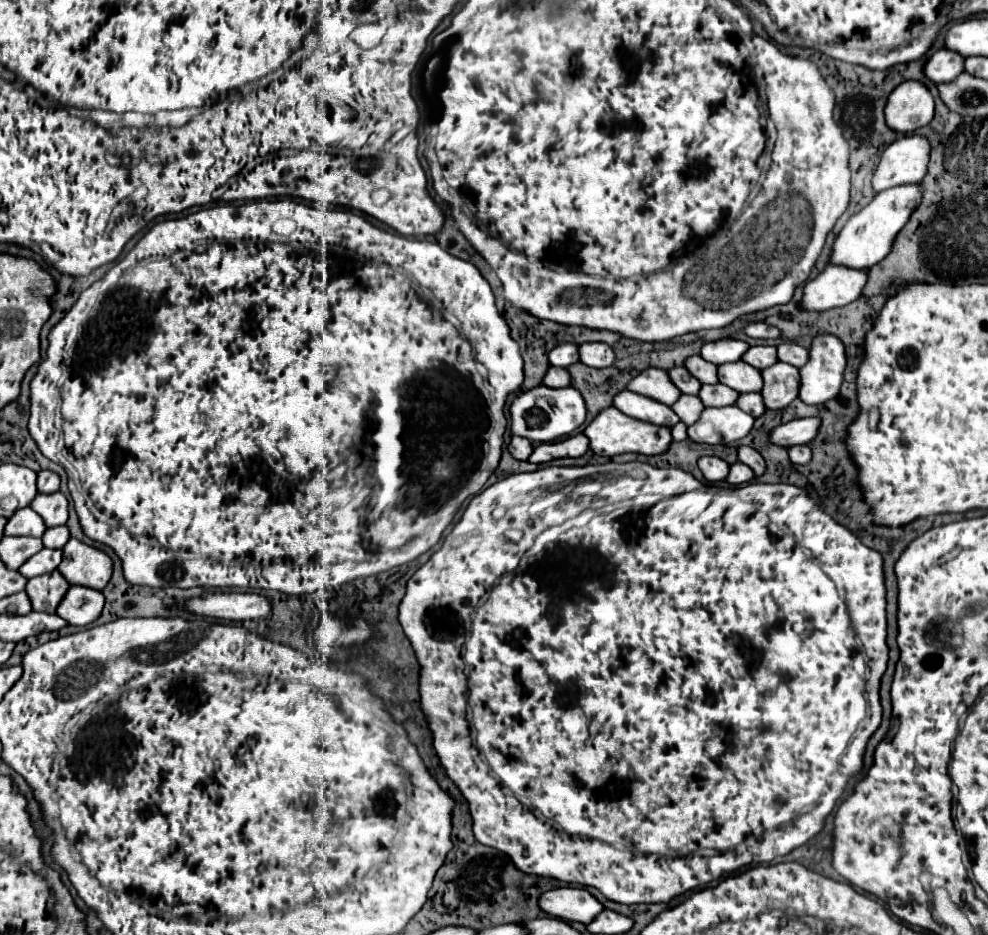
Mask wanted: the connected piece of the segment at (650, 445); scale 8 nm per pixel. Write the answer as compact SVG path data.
M606 407L584 429L584 433L586 433L586 437L590 437L590 449L598 455L606 455L606 457L614 457L614 455L620 455L620 453L658 455L658 453L664 453L672 443L670 429L672 427L660 427L660 425L652 425L652 423L646 423L646 421L638 421L634 417L626 417L616 407Z

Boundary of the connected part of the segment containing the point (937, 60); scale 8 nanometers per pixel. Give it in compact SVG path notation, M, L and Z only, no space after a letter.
M940 49L928 59L924 73L934 83L952 83L964 71L964 61L966 59L960 53Z

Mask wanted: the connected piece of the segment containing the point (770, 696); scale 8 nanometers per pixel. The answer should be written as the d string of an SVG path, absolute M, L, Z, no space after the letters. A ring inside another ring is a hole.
M609 461L596 465L546 467L546 469L540 469L536 473L514 473L514 475L502 479L502 481L496 481L494 485L486 487L484 491L480 491L468 503L468 507L466 507L460 523L444 539L442 547L408 579L408 589L406 589L406 595L404 595L402 603L400 603L400 613L398 613L400 625L402 625L404 633L406 633L406 637L410 639L410 645L412 645L414 655L416 655L418 665L420 665L420 707L422 707L422 711L426 715L426 721L428 721L428 727L432 731L434 749L436 749L436 753L440 757L440 763L446 769L448 777L458 785L458 789L462 791L462 795L466 797L466 801L470 805L470 815L472 815L472 821L474 821L474 835L476 835L476 839L482 845L490 845L490 847L506 853L514 861L514 865L518 865L518 869L522 869L524 873L552 877L552 879L560 879L564 883L574 883L574 885L596 887L608 899L618 901L618 903L626 903L626 905L632 905L632 903L666 903L666 901L670 901L670 899L674 899L674 897L678 897L678 895L682 895L686 891L692 891L692 889L698 889L698 887L702 887L702 885L706 885L710 881L716 881L722 873L732 873L732 871L736 871L740 867L746 867L746 865L770 863L772 859L782 857L782 855L794 851L796 847L804 845L806 841L810 841L814 835L818 835L822 831L826 817L836 807L836 801L842 797L848 781L862 771L866 743L868 743L868 739L872 737L872 733L882 723L880 679L882 679L882 675L886 671L886 663L888 663L888 645L886 645L888 619L886 619L886 585L884 585L884 561L882 561L882 555L878 551L866 547L850 529L846 529L846 527L838 525L836 521L832 521L832 517L826 515L810 499L810 495L804 489L800 489L800 487L784 483L750 483L742 487L736 487L736 489L722 489L717 486L703 486L700 481L692 477L692 474L686 473L688 472L682 469L658 469L658 467L652 467L652 465L640 463L640 461L628 463ZM513 510L524 510L524 515L506 515L507 512ZM534 518L536 519L536 524L531 525L531 520ZM515 529L523 533L520 543L512 543L512 541L508 541L505 537L505 533L508 530ZM798 545L804 547L804 549L808 549L810 553L814 553L814 557L806 555ZM474 605L478 605L478 609L476 609L476 615L472 619L472 625L470 625L470 631L468 631L468 637L466 637L466 621L470 621L470 615L474 613ZM850 619L852 619L854 629L850 625ZM856 635L862 641L864 655L868 657L868 665L872 669L872 675L868 677L868 701L870 701L870 709L868 709L868 701L864 697L864 693L866 693L866 659L862 655L862 647L860 647L860 641L858 641Z

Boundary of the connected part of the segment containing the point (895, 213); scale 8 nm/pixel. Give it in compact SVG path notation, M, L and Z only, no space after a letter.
M922 183L912 185L898 185L886 191L880 191L870 205L866 205L860 213L852 215L840 235L834 241L830 261L838 265L850 265L854 269L870 269L872 265L880 263L890 251L896 241L900 229L910 221L914 209L920 205L924 195Z

